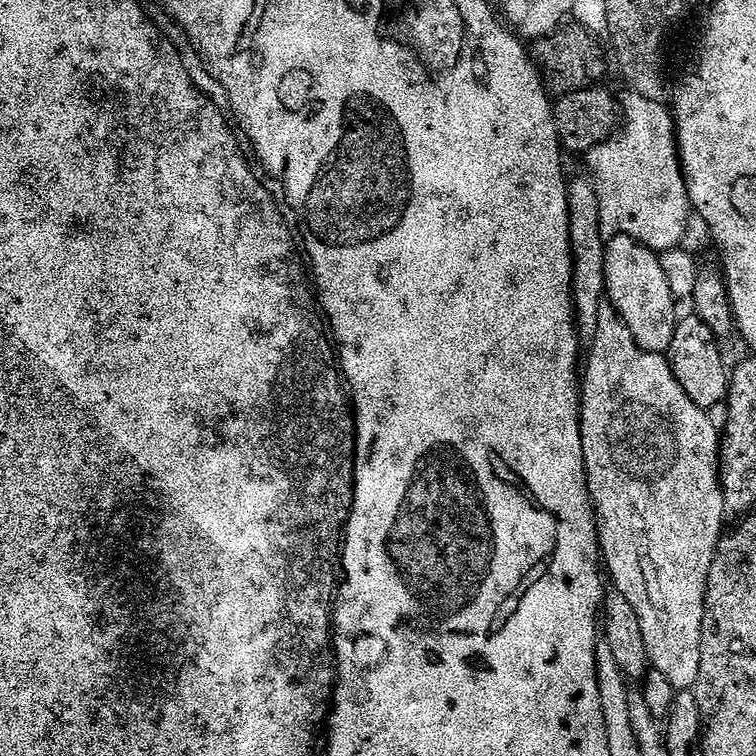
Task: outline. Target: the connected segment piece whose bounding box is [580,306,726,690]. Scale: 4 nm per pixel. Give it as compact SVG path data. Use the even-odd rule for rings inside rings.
M604 307L599 309L600 319L596 324L596 337L592 340L592 353L586 356L588 369L582 372L580 406L580 416L586 416L586 422L580 422L580 433L596 530L600 533L602 552L612 552L612 556L628 560L632 580L648 588L644 596L648 596L648 600L652 600L652 608L660 612L660 632L656 632L660 640L652 640L652 653L648 655L651 667L666 674L673 688L692 690L700 678L700 643L708 575L720 538L726 532L726 501L720 482L722 436L718 428L716 432L715 422L708 417L711 415L686 398L686 390L678 386L678 378L668 378L658 394L648 388L642 390L642 378L634 380L634 368L640 364L640 348L637 344L612 344L616 340L608 334L608 326L616 326L621 319L615 308Z

